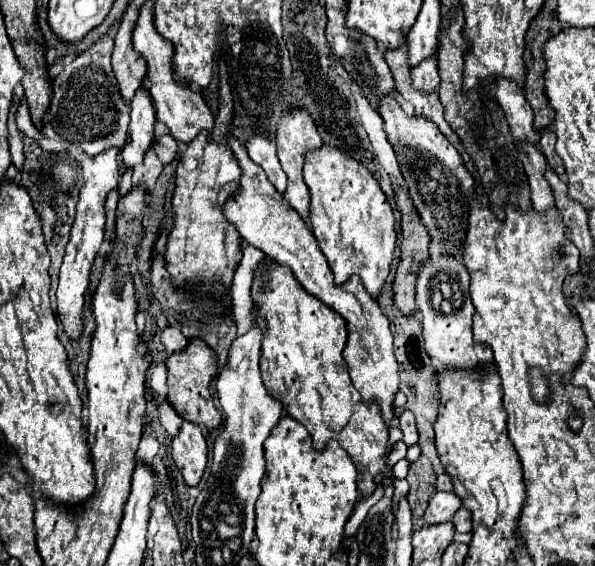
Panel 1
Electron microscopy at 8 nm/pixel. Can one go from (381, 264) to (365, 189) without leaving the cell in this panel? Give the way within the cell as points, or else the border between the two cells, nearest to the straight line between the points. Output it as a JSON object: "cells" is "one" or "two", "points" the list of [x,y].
{"cells":"one","points":[[366,222]]}

